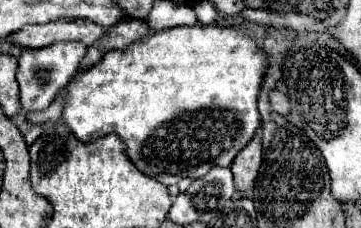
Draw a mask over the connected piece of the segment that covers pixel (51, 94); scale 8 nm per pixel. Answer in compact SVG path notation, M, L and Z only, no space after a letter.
M55 42L45 48L25 48L19 56L19 68L17 68L17 82L19 82L19 100L21 108L31 110L45 110L53 98L69 84L73 74L79 68L79 62L85 54L85 44L81 42Z

